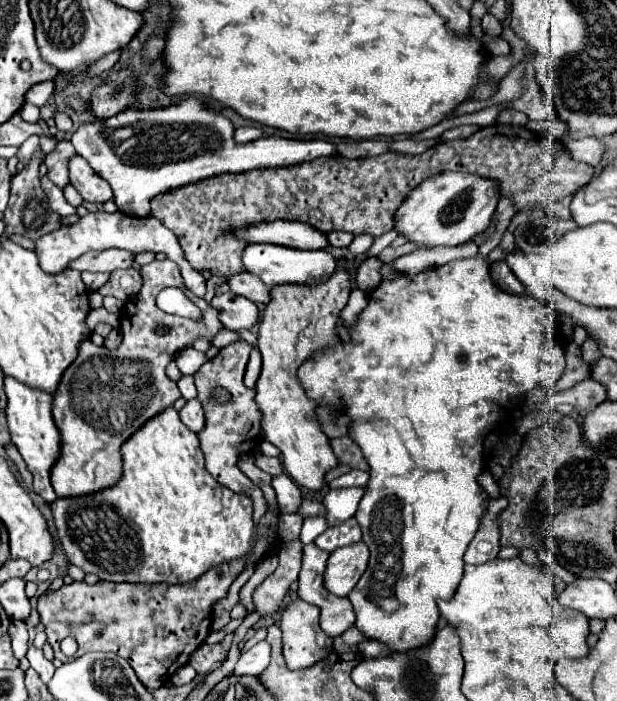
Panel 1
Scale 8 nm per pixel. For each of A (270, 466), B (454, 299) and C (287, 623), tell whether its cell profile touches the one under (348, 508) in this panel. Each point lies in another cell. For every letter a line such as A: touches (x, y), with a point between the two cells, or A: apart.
A: apart
B: touches (360, 500)
C: apart

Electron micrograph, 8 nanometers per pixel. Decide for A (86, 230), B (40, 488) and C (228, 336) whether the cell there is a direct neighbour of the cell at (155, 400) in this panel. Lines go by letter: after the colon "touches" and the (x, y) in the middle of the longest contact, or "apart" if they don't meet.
A: touches (179, 271)
B: touches (60, 449)
C: touches (217, 334)

